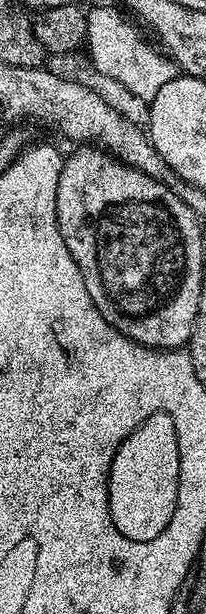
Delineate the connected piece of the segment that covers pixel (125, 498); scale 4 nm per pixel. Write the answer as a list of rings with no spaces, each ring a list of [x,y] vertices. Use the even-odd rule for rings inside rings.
[[[154,413],[120,441],[108,478],[110,517],[130,541],[150,541],[170,525],[178,501],[178,437],[172,415]]]

